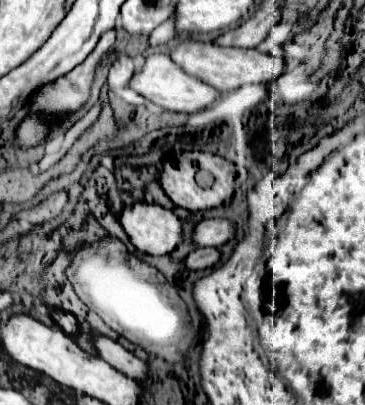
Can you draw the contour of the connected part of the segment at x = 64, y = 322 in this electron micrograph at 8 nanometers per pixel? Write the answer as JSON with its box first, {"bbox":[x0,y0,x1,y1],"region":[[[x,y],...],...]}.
{"bbox":[51,308,77,334],"region":[[[51,308],[51,318],[63,328],[65,334],[73,334],[77,332],[77,318],[71,314],[71,312],[65,312],[65,310],[53,310]]]}

